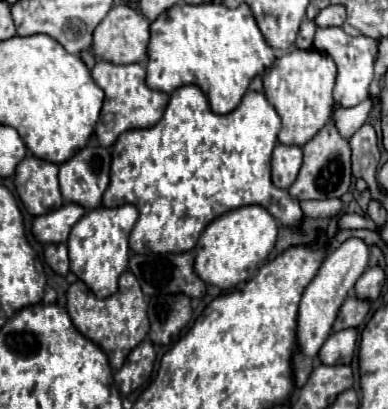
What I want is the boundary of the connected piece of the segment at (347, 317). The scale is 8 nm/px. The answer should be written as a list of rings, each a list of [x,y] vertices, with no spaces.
[[[349,297],[345,299],[345,303],[339,309],[339,315],[335,319],[333,331],[343,331],[349,327],[359,327],[363,323],[363,319],[369,313],[369,301],[359,301],[357,297]]]

